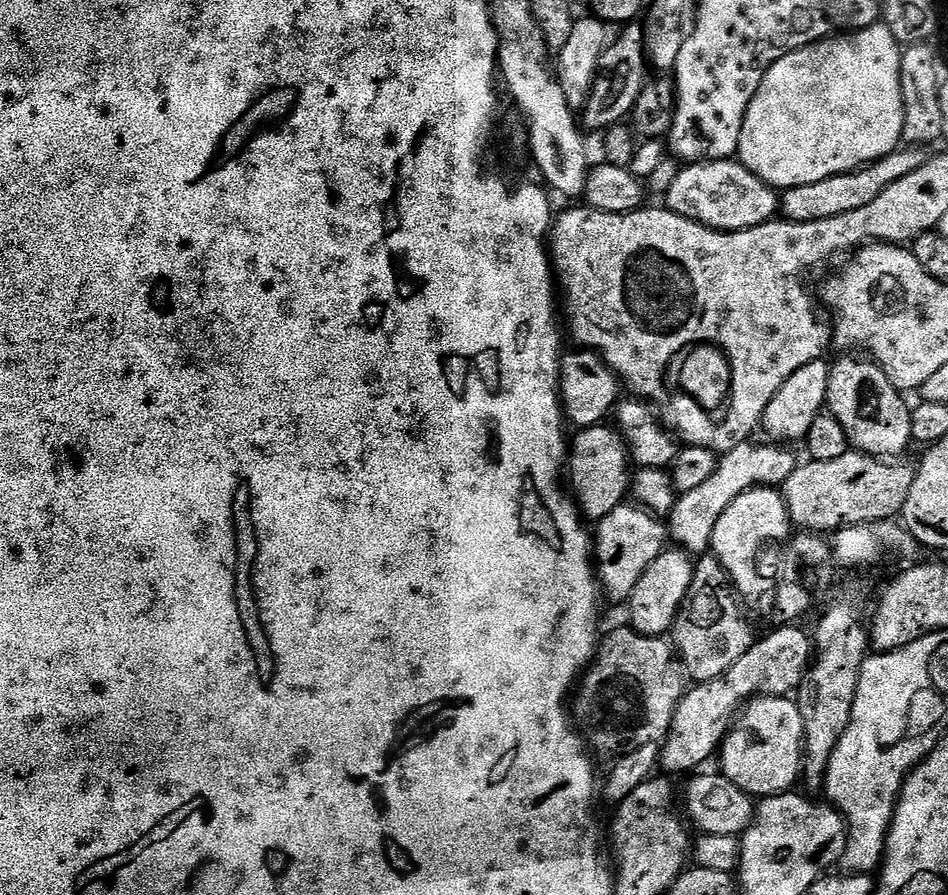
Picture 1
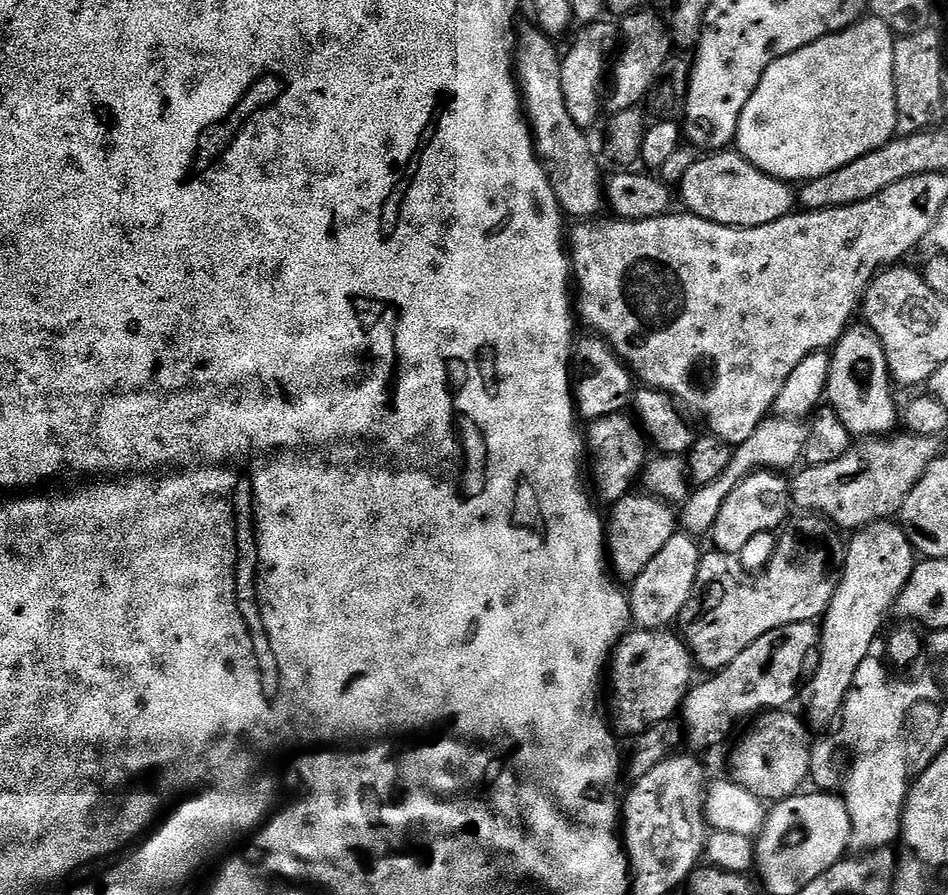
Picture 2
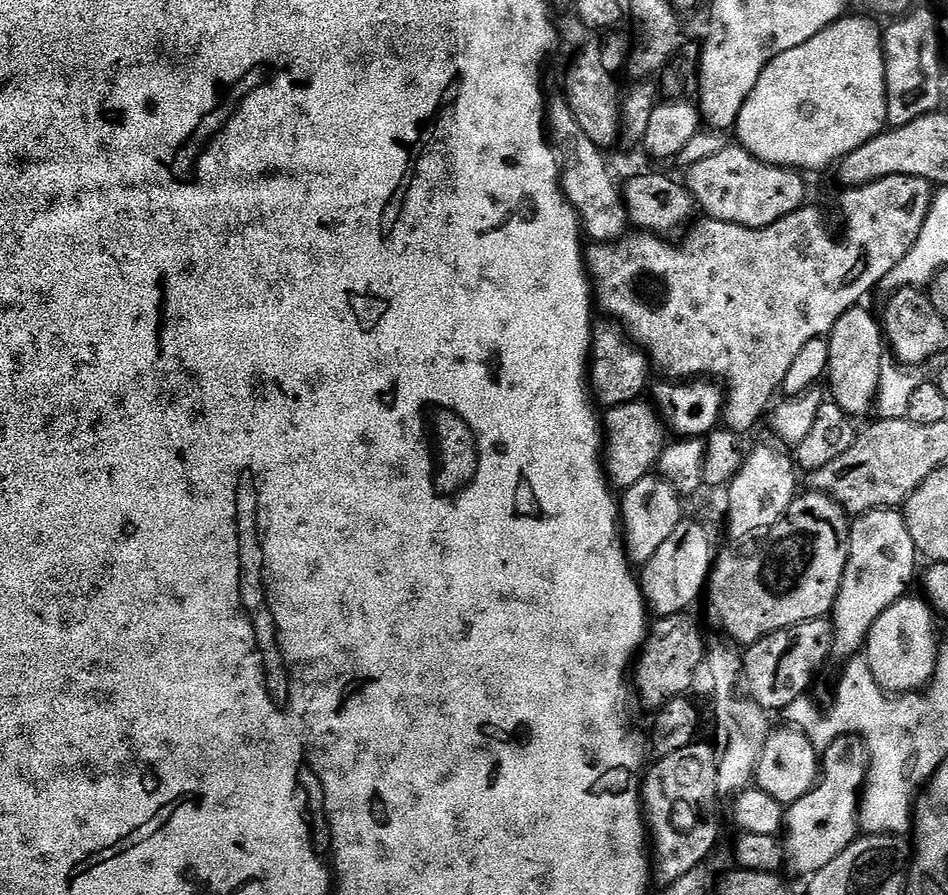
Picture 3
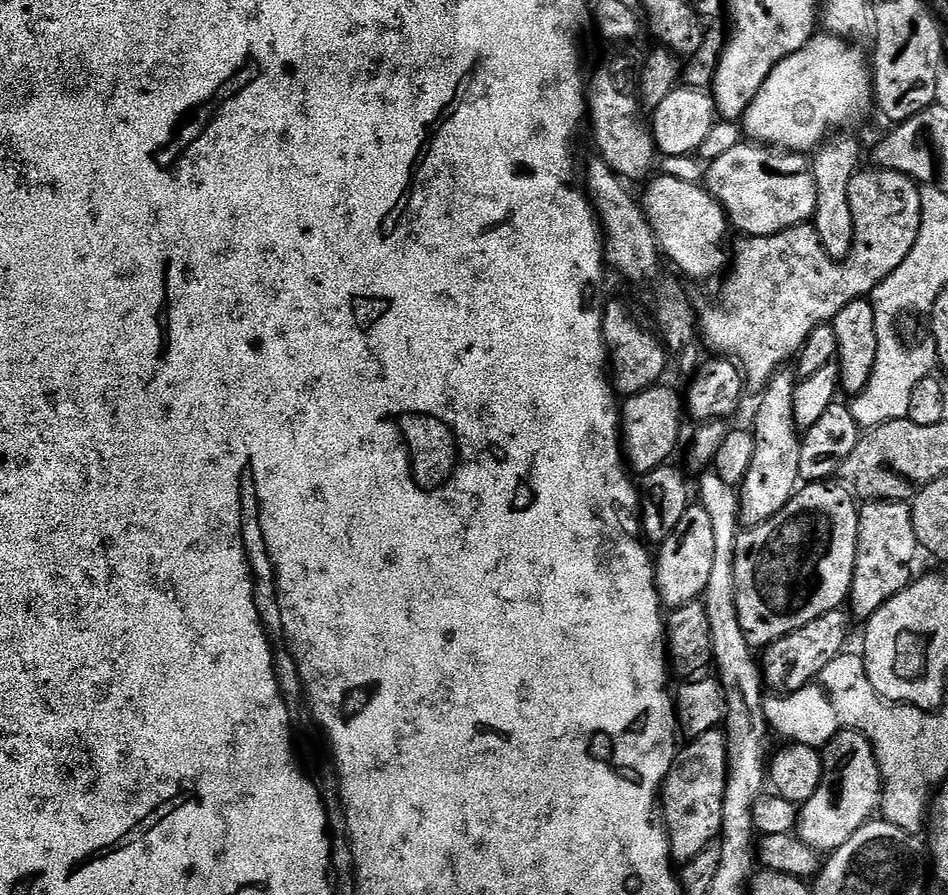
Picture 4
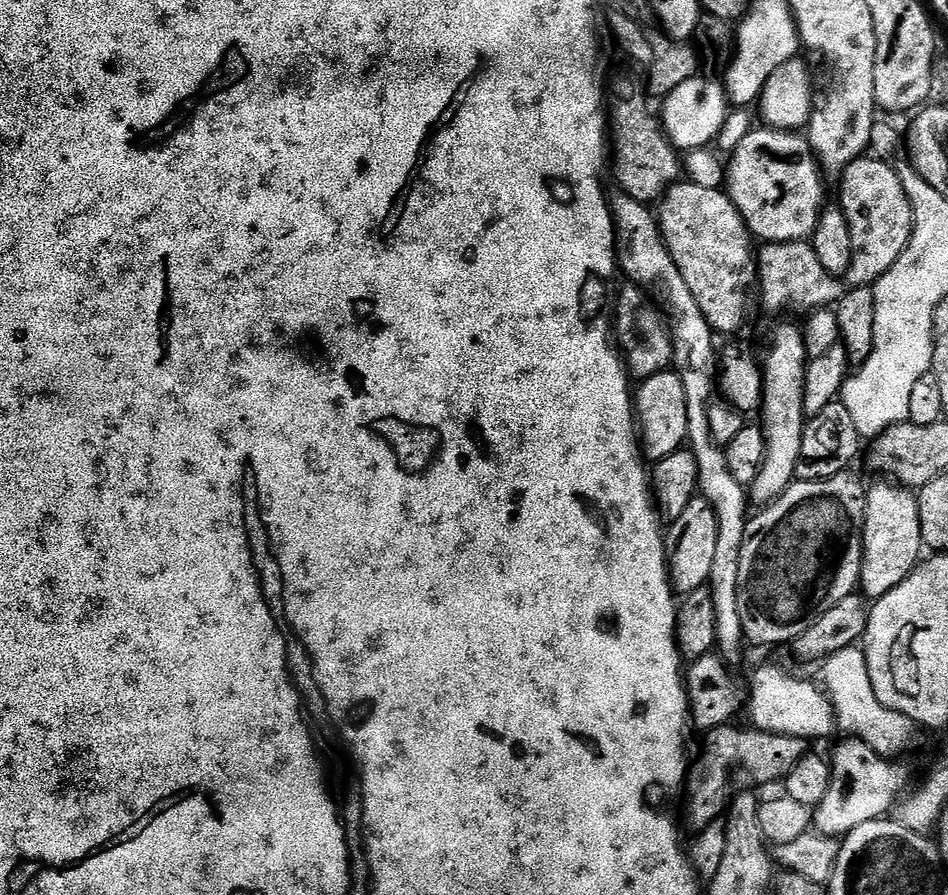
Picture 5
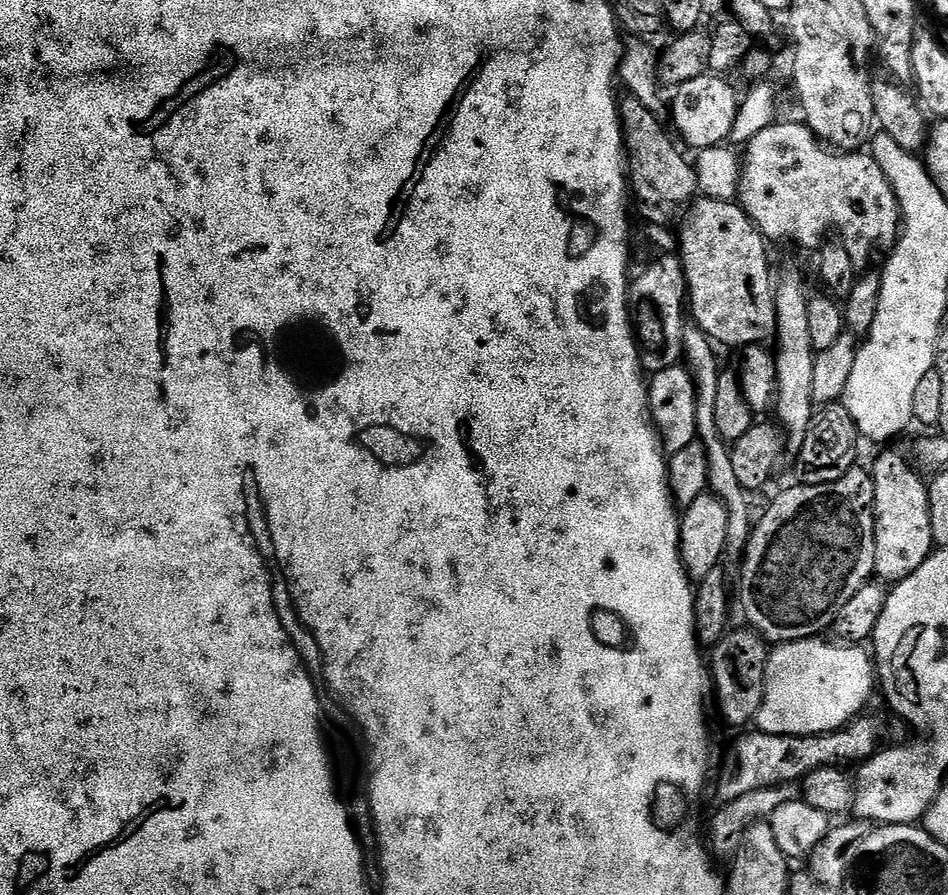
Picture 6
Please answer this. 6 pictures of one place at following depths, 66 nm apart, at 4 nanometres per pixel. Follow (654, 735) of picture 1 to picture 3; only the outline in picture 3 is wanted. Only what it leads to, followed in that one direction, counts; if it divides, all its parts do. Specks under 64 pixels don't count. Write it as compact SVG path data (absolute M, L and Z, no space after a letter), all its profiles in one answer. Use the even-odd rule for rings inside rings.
M691 611L661 616L649 627L634 664L634 688L638 700L651 710L658 710L666 702L691 693L696 675L702 672L706 660L706 643L700 624Z

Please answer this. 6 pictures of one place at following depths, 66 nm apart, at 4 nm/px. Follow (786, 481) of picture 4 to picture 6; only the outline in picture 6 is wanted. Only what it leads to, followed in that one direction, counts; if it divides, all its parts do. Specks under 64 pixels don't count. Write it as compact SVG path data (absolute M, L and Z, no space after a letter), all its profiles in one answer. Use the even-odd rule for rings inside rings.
M796 268L779 269L776 286L776 335L774 351L776 354L776 403L774 416L778 427L784 434L784 442L789 453L802 450L806 438L806 429L817 407L814 402L814 358L816 349L810 342L810 330L806 315L806 306L810 291L804 285L804 276Z

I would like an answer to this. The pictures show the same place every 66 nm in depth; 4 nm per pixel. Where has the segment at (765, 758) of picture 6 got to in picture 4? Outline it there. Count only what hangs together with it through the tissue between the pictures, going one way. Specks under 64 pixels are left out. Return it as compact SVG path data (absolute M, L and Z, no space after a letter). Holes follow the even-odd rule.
M720 728L702 734L702 738L685 743L679 749L660 794L664 829L668 831L672 859L677 865L683 866L698 858L698 854L719 837L727 777L728 737Z

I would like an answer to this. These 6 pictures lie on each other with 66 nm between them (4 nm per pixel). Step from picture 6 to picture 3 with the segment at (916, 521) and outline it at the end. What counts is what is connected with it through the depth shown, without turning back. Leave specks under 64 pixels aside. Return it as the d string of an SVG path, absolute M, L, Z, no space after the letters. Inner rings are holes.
M879 508L873 512L867 512L855 517L851 521L848 534L848 561L846 570L842 574L842 586L838 590L838 598L834 602L830 619L832 621L832 656L844 656L851 658L867 645L868 635L878 622L878 618L894 602L905 599L909 595L908 587L912 579L917 579L916 560L918 553L914 546L914 538L910 538L910 530L904 521L903 511L895 508Z

